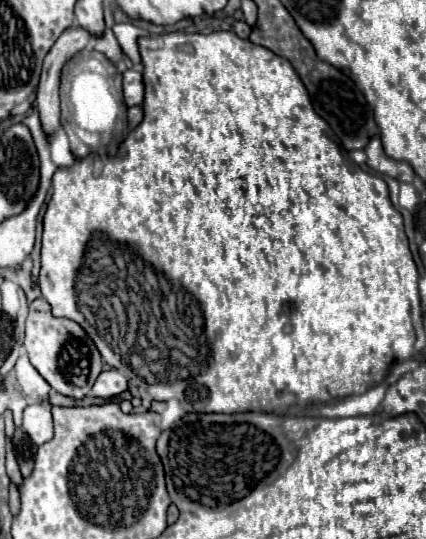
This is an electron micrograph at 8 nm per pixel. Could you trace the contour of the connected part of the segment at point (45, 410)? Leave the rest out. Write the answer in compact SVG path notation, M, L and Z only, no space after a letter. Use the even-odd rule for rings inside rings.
M30 404L24 410L22 430L32 438L34 444L44 444L44 442L52 440L54 428L52 428L50 408L44 404Z

